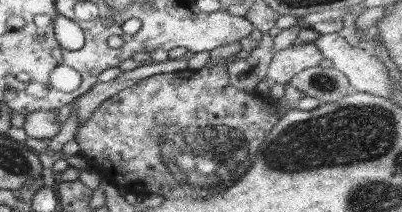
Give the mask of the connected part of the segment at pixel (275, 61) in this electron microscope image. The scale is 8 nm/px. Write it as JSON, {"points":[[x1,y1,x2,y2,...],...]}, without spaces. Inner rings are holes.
{"points":[[312,42,293,44,272,54,266,79,285,85,300,71,324,64,324,55]]}

